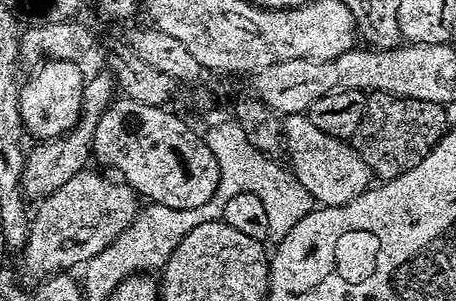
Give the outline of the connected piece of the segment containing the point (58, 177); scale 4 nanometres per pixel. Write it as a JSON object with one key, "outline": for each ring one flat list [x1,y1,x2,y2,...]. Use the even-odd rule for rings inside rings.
{"outline":[[102,71,94,77,90,76,85,83,83,91,83,107,81,108,81,118,77,120,77,126,70,133,63,137,55,137,46,140,44,143,37,143,25,154,25,166,21,175,21,192,26,198,44,199,50,197,71,175,81,172,90,164,93,155,93,136,95,127,103,115,103,111,109,105,109,102,115,97,115,82,108,72]]}

